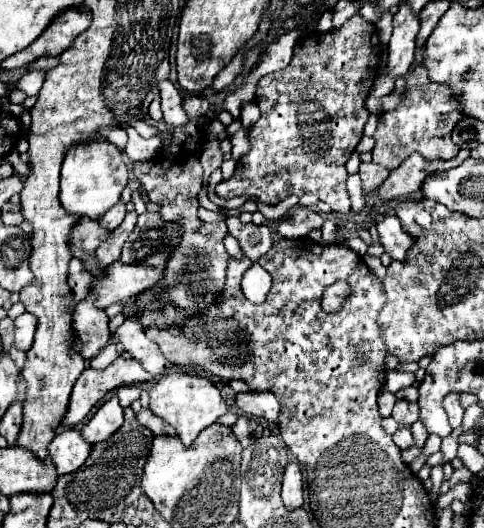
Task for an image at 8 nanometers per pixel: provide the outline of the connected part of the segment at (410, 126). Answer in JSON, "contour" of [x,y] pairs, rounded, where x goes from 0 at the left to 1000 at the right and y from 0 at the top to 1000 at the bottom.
{"contour":[[[868,121],[839,144],[839,189],[818,208],[793,212],[781,223],[781,242],[769,258],[777,265],[769,280],[769,307],[814,322],[851,288],[868,288],[880,303],[930,303],[950,284],[930,265],[930,254],[950,223],[955,216],[946,208],[946,193],[930,178],[930,167],[884,152],[880,129]]]}

